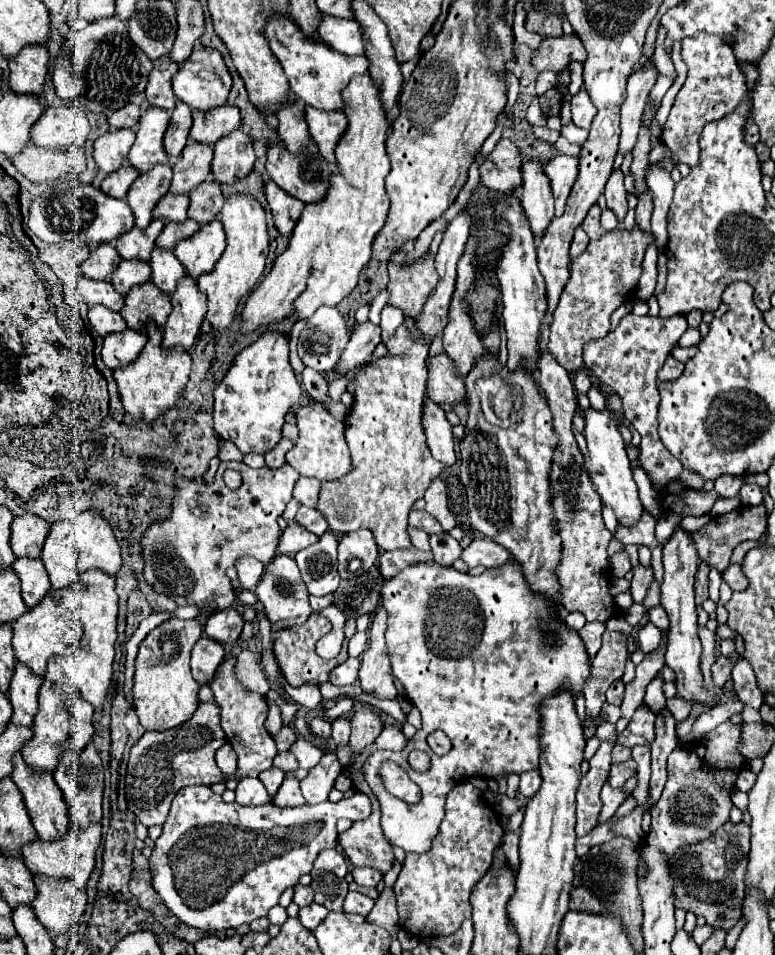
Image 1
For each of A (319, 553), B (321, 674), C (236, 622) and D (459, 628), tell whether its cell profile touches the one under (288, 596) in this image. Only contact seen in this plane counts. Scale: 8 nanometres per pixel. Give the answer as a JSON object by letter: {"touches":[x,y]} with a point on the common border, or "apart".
{"A":{"touches":[300,575]},"B":{"touches":[293,626]},"C":"apart","D":"apart"}

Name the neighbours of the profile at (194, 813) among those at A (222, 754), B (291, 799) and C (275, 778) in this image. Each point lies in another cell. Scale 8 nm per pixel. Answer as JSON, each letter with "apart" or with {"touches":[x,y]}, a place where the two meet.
{"A":"apart","B":{"touches":[295,805]},"C":"apart"}

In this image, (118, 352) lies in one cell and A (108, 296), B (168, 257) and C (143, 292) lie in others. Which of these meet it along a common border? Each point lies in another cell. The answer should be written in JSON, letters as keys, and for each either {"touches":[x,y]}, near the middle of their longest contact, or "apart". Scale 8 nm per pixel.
{"A":"apart","B":"apart","C":{"touches":[135,329]}}

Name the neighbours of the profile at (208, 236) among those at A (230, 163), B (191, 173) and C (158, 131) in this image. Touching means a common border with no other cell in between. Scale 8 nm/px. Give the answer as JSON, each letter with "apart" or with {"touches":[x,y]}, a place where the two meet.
{"A":"apart","B":"apart","C":"apart"}

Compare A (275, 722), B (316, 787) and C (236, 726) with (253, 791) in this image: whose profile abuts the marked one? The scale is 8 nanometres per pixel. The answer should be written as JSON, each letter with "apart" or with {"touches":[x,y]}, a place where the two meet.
{"A":"apart","B":"apart","C":{"touches":[248,777]}}

